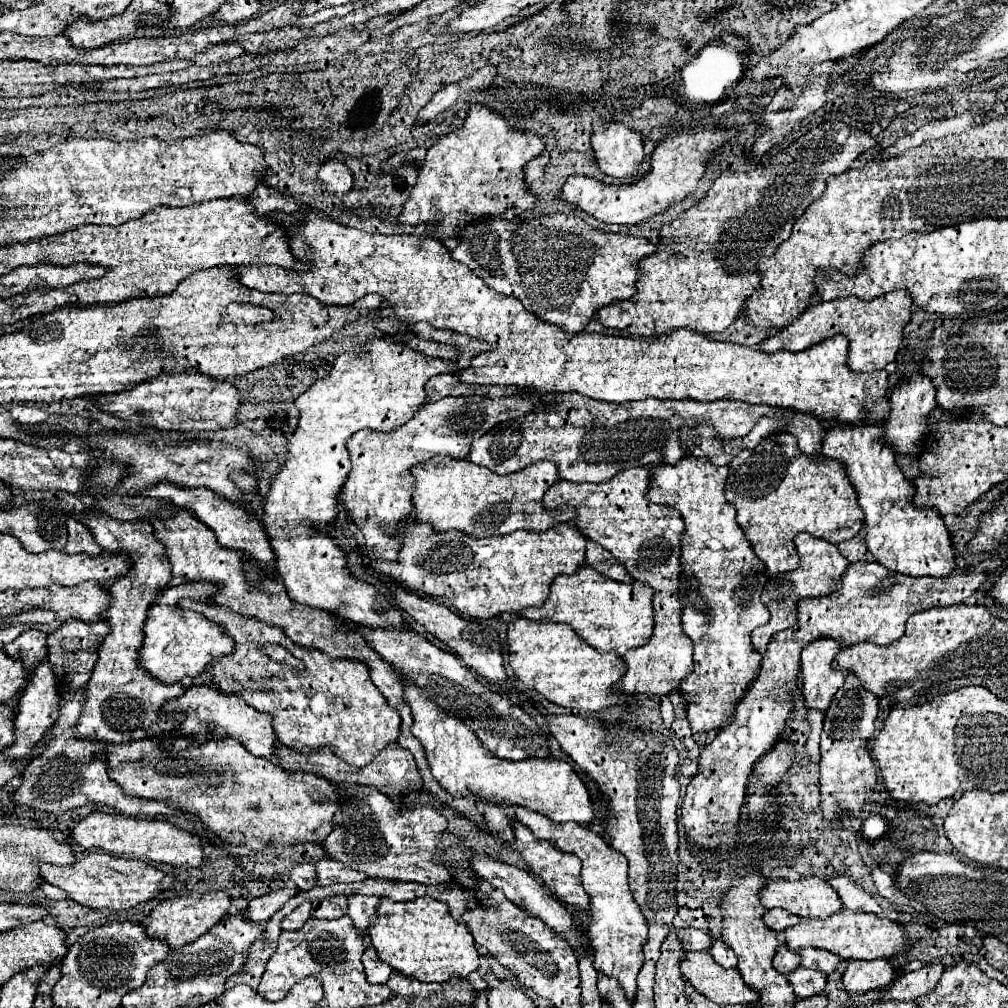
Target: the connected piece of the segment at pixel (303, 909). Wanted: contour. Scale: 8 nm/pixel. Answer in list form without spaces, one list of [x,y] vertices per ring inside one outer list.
[[[303,902],[299,908],[295,908],[289,916],[285,916],[285,920],[281,922],[281,930],[301,930],[303,924],[307,922],[307,918],[311,916],[311,902]]]

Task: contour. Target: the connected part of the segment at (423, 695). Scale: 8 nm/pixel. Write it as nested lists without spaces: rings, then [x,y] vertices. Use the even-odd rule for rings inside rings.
[[[409,678],[403,682],[403,700],[411,708],[413,736],[423,744],[425,758],[429,762],[433,778],[451,796],[467,796],[471,792],[481,804],[493,802],[499,806],[525,806],[535,810],[553,822],[577,822],[589,824],[593,820],[593,802],[581,778],[571,764],[555,758],[527,758],[527,760],[503,760],[491,754],[471,728],[467,728],[455,714],[437,706],[429,694]]]

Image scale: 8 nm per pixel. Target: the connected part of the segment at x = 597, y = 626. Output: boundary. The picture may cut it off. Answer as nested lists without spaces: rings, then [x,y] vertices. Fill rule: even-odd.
[[[581,566],[571,576],[557,576],[551,584],[549,600],[543,608],[527,608],[523,618],[537,622],[569,624],[583,640],[599,652],[617,652],[623,656],[631,648],[643,646],[653,630],[653,590],[647,584],[615,582],[591,566]]]

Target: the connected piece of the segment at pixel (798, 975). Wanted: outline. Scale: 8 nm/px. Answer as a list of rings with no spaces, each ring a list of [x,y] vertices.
[[[797,968],[793,974],[787,976],[797,998],[811,998],[815,994],[821,994],[825,990],[825,982],[827,978],[823,978],[823,974],[819,974],[819,970],[807,970],[807,968]]]

